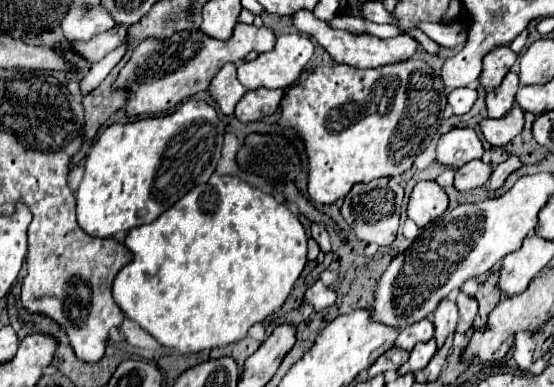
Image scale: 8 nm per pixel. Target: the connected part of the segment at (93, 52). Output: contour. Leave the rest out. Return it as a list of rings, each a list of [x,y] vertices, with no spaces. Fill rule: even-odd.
[[[114,26],[112,30],[108,30],[104,34],[98,34],[90,42],[76,42],[74,44],[74,50],[80,52],[86,60],[98,62],[108,52],[112,52],[118,46],[122,46],[124,44],[124,38],[126,38],[126,26]]]

